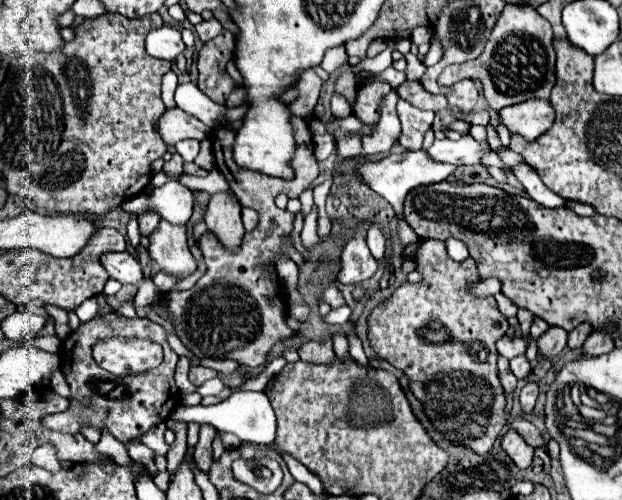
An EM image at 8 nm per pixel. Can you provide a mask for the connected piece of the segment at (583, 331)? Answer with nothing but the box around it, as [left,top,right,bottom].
[567,322,593,348]

